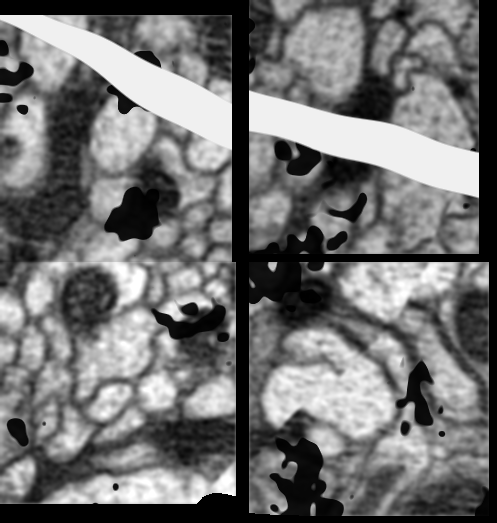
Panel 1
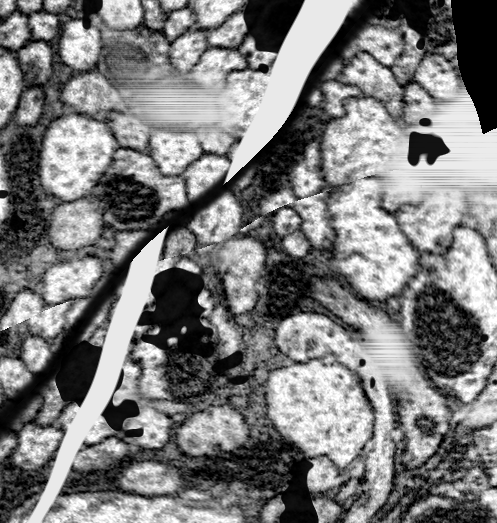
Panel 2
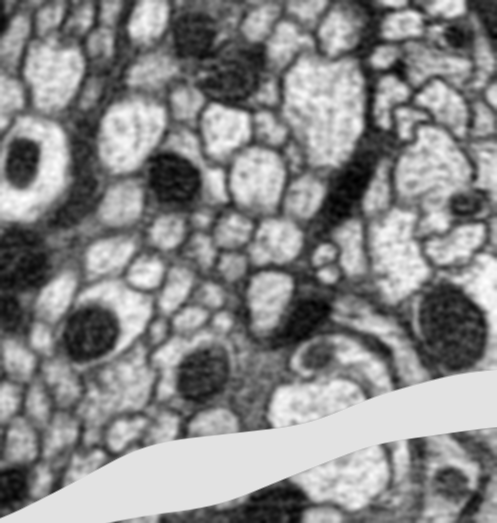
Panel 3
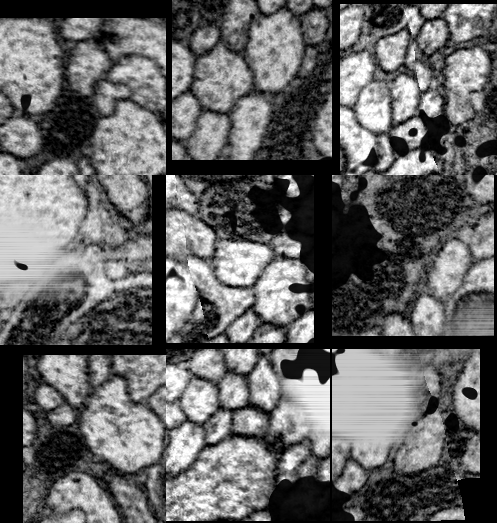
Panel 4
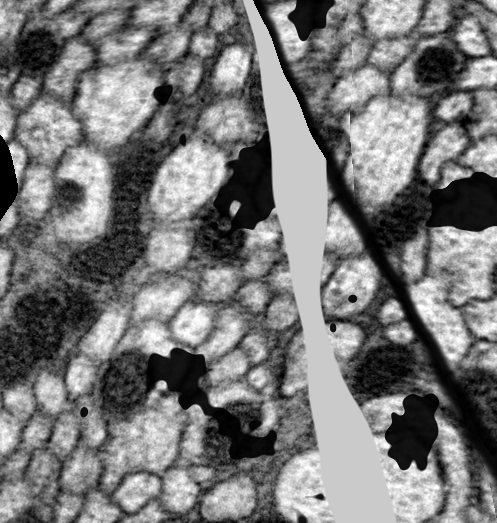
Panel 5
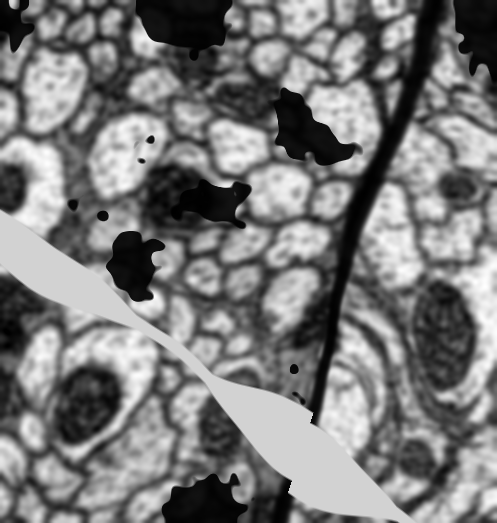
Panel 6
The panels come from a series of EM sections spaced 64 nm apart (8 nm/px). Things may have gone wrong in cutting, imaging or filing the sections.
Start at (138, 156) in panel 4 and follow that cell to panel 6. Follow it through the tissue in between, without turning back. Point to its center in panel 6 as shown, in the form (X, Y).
(405, 151)

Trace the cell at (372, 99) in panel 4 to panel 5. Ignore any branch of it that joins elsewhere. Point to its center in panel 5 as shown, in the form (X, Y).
(195, 321)

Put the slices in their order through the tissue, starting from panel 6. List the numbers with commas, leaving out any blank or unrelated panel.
6, 3, 2, 5, 1, 4

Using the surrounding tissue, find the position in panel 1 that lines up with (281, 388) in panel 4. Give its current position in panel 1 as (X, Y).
(48, 343)

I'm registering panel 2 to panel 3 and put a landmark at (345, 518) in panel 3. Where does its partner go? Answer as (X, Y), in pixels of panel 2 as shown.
(341, 471)

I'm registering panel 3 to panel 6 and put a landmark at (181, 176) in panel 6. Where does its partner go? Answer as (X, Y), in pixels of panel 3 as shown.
(177, 166)

